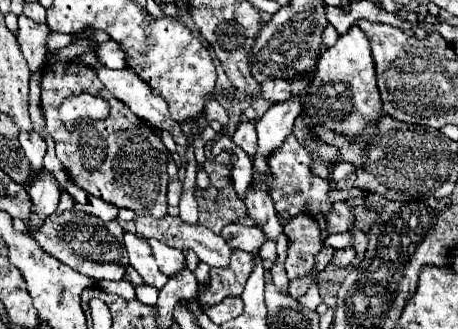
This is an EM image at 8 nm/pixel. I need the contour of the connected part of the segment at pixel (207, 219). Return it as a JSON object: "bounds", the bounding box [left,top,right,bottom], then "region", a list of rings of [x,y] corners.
{"bounds":[194,159,246,233],"region":[[[206,159],[198,167],[202,167],[210,179],[206,189],[194,189],[200,213],[198,223],[214,233],[220,233],[222,227],[246,217],[246,205],[234,191],[232,163],[216,163]]]}

